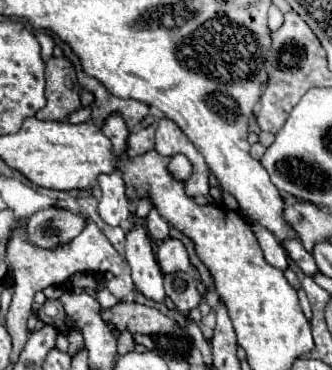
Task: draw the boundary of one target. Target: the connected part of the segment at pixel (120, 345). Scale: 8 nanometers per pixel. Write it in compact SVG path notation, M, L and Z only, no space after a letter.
M127 330L121 332L121 336L117 338L117 350L119 350L119 354L127 354L127 352L131 352L133 346L135 346L135 342L133 342L133 334L127 332Z

